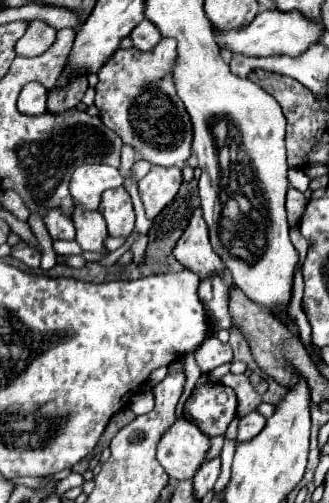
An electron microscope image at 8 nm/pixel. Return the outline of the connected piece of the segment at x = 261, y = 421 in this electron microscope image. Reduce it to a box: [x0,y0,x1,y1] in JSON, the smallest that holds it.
[238,412,266,442]

